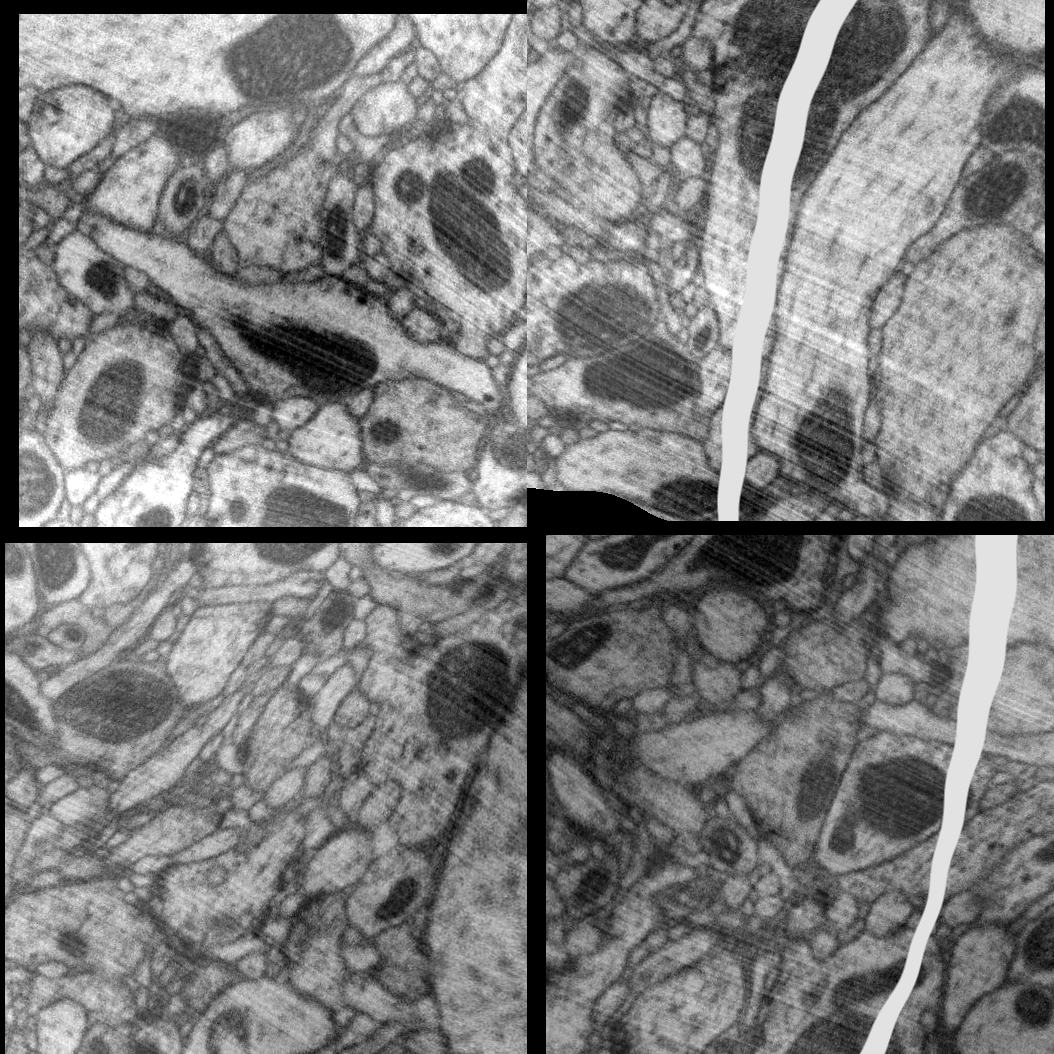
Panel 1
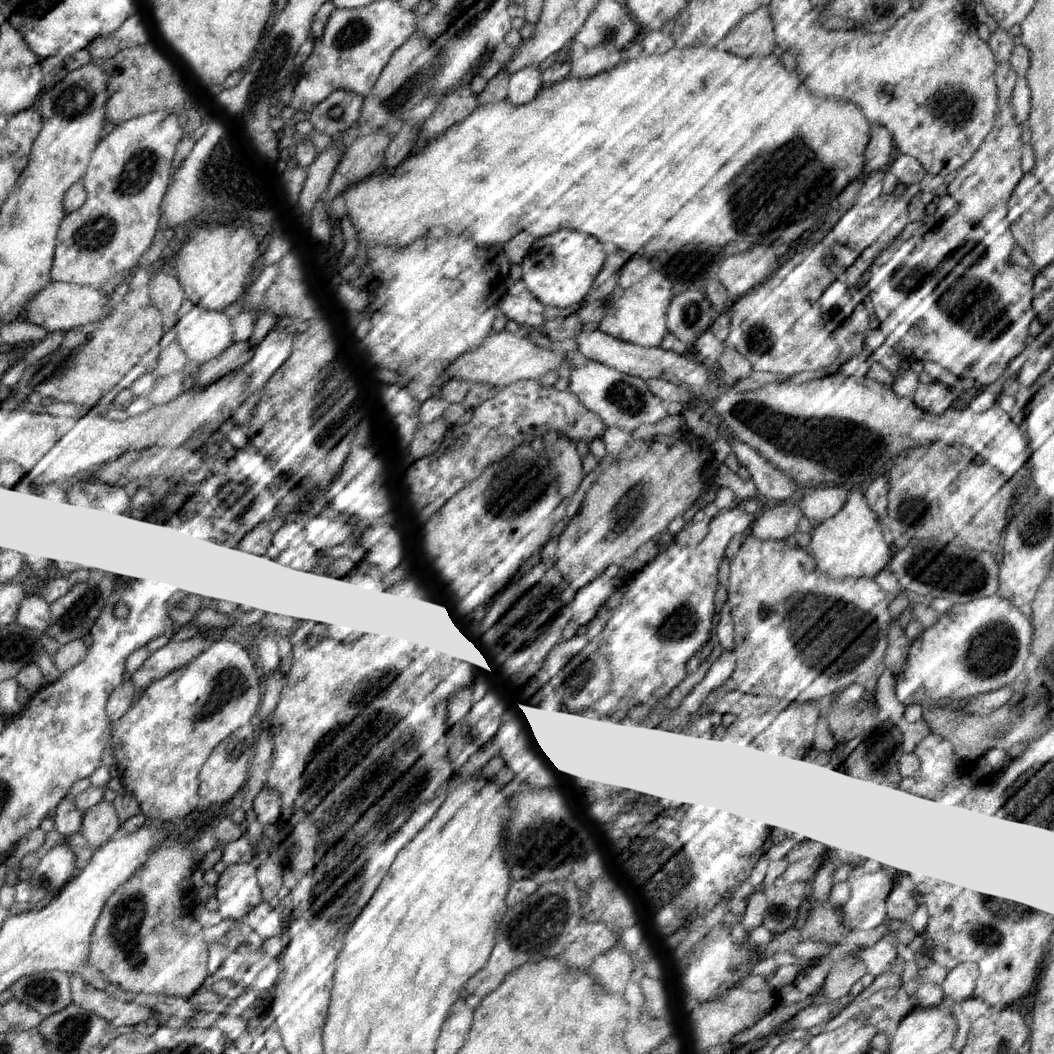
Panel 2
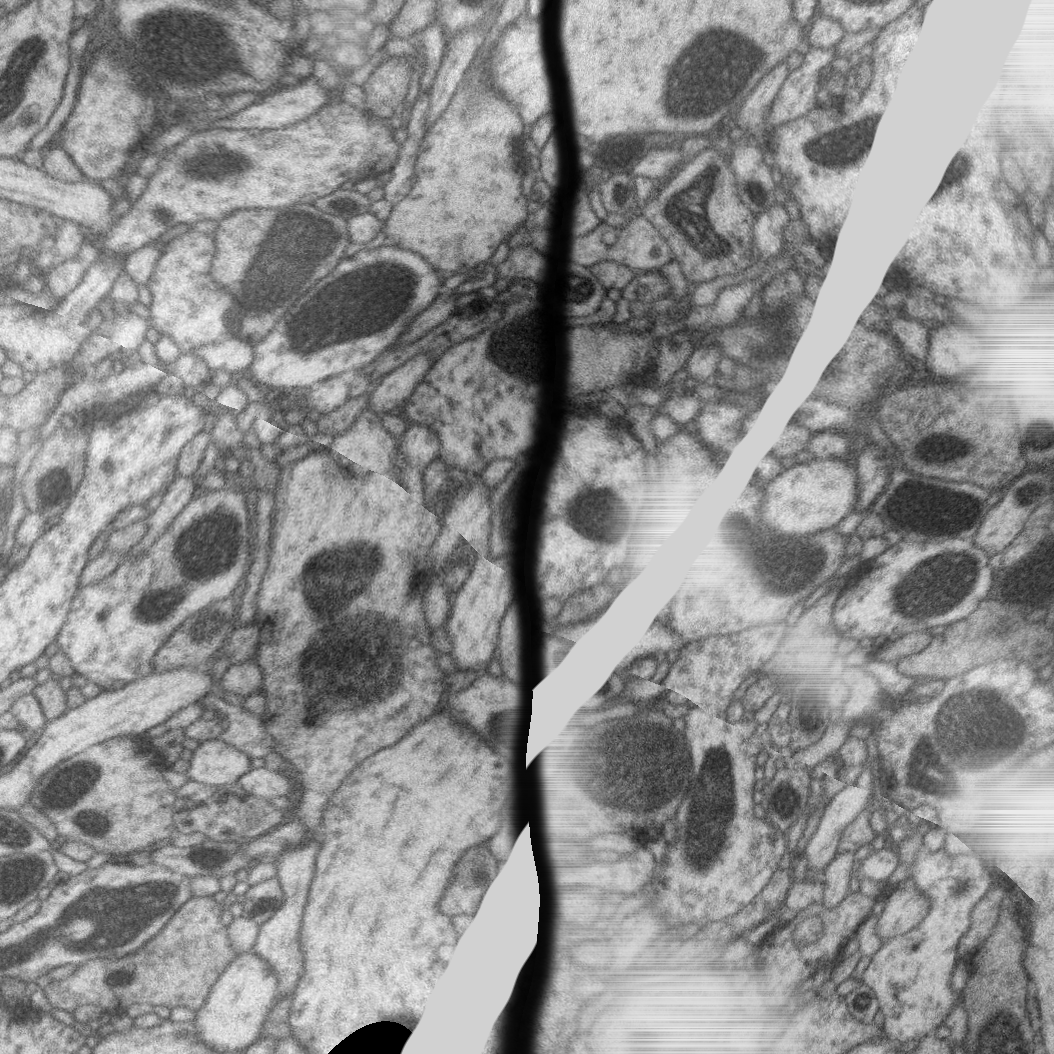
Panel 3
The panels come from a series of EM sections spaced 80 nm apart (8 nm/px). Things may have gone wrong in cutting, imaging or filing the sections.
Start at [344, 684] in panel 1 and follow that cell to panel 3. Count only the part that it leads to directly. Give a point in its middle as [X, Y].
[846, 806]

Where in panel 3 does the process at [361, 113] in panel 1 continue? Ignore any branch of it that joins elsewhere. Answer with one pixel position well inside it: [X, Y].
[798, 96]

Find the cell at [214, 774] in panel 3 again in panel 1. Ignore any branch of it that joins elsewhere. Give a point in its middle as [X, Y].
[667, 118]

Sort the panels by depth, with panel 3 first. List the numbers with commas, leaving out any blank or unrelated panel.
3, 2, 1

